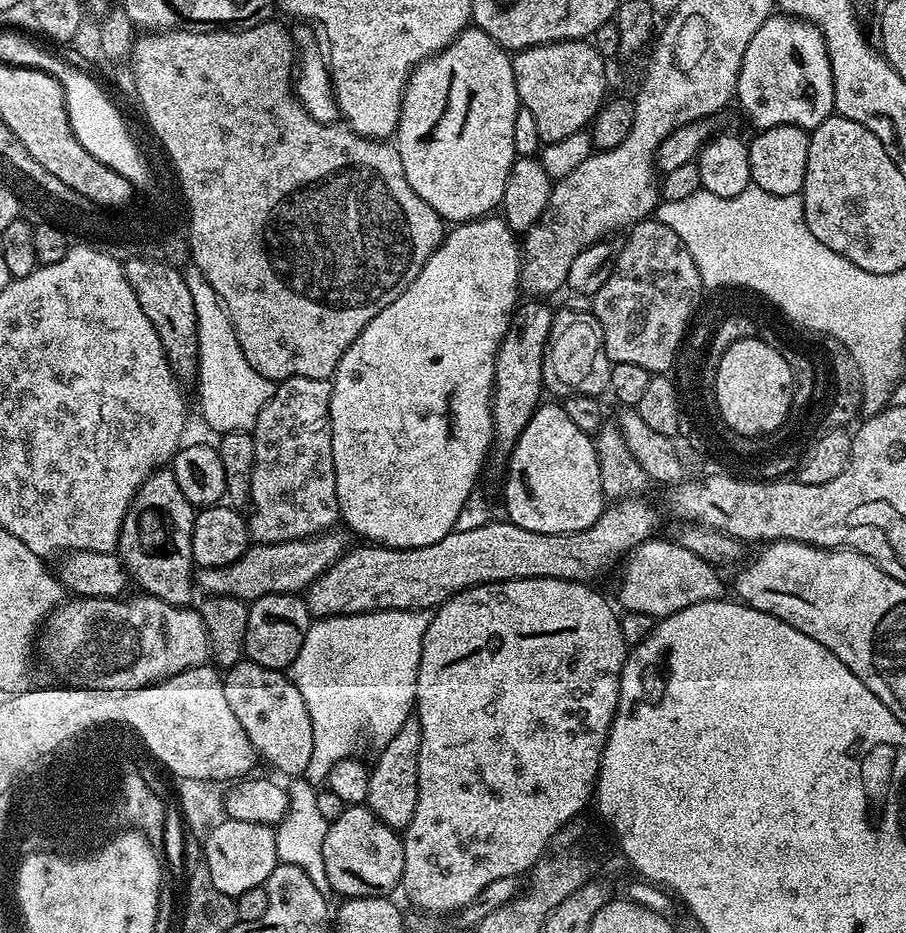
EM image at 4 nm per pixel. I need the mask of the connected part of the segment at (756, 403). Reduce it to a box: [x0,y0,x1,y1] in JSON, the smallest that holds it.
[716,336,788,433]

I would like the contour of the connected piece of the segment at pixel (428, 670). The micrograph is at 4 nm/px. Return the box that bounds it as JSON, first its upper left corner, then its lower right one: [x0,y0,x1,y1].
[402,578,630,916]

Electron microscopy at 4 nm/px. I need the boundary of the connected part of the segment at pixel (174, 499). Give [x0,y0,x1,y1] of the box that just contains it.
[114,466,197,608]

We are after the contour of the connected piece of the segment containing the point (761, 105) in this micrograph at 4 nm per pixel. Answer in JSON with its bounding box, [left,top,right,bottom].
[735,14,836,130]

